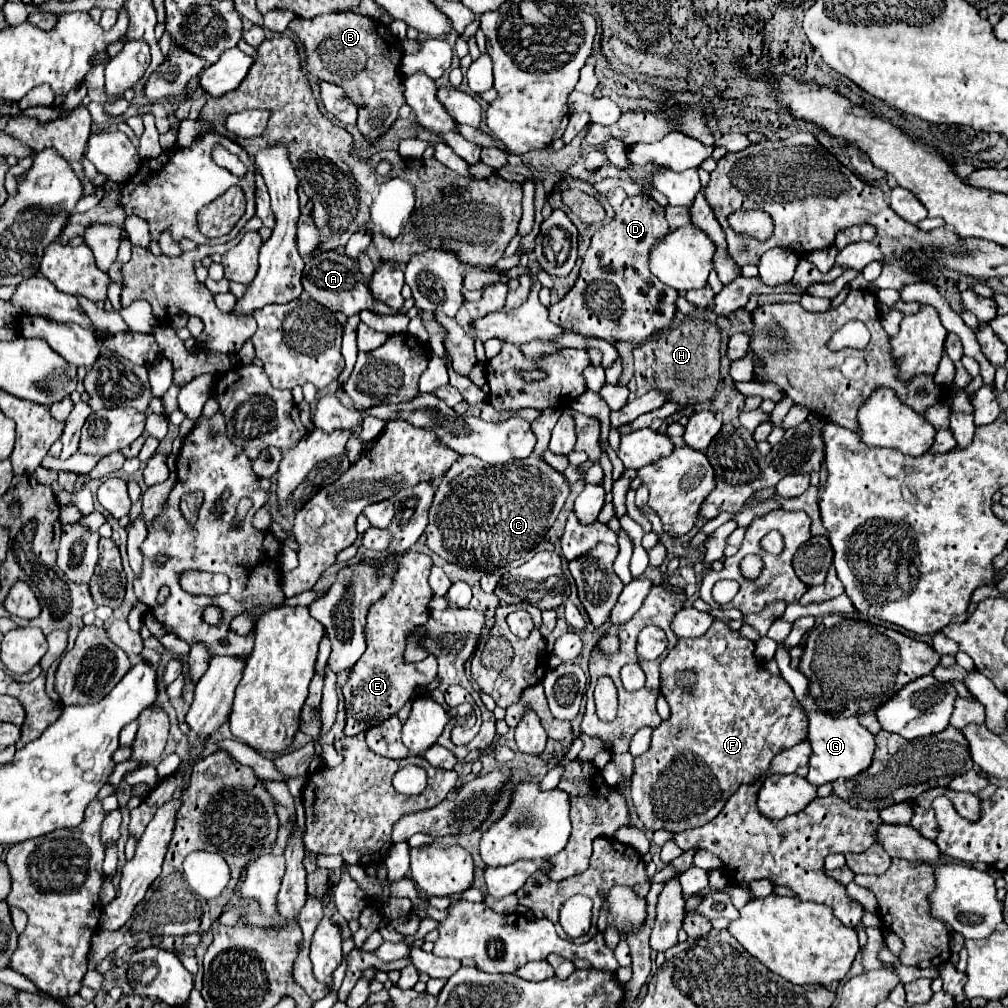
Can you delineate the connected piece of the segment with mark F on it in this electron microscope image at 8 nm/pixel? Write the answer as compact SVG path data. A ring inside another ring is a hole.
M715 622L713 628L701 636L701 638L681 638L677 642L677 646L673 650L669 650L667 658L661 662L659 666L659 672L661 672L661 694L665 696L665 700L669 702L669 708L671 708L671 718L661 722L659 728L653 730L653 740L651 740L651 746L645 754L641 756L635 756L635 770L633 770L633 776L631 776L631 800L635 804L635 810L637 810L637 816L641 818L641 822L645 824L647 830L659 830L659 828L665 828L669 832L681 832L681 830L687 830L687 828L699 828L699 826L705 826L707 822L711 822L719 812L721 808L725 806L727 798L741 786L741 784L753 784L759 776L763 776L767 770L769 770L769 764L773 762L773 756L781 754L785 748L793 748L797 744L801 744L805 738L807 738L807 724L805 724L805 710L797 704L797 698L793 696L793 690L789 688L789 684L779 678L779 676L771 676L765 672L763 668L763 662L759 662L755 656L753 656L753 642L743 638L739 632L733 632L729 630L727 624L723 622Z

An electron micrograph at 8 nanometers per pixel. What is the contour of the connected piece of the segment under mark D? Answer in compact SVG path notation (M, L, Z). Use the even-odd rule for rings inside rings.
M645 194L625 198L621 212L591 238L575 286L557 304L549 306L551 320L583 336L625 342L633 342L629 340L629 334L623 332L625 324L637 322L637 342L633 344L641 344L647 336L669 328L677 312L675 302L679 292L661 284L661 280L657 280L649 270L649 252L667 230L665 208L653 198ZM631 278L637 278L637 282L625 282Z

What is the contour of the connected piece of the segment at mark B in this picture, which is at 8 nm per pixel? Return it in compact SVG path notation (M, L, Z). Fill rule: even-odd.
M337 12L337 14L315 16L311 20L295 18L289 24L289 30L301 40L301 44L305 48L309 74L317 76L319 80L327 80L327 82L333 82L333 84L341 86L345 90L345 94L353 100L353 104L359 110L357 128L367 138L373 140L373 138L381 136L397 120L397 112L405 104L405 98L403 98L403 80L399 80L401 78L399 76L399 64L401 64L401 56L403 56L403 46L401 46L401 40L395 38L389 32L389 28L385 28L383 24L371 20L371 18L363 16L363 14Z

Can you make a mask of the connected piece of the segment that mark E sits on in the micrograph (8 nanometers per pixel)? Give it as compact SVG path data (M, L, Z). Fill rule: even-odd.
M405 552L399 558L399 570L393 578L393 588L377 602L377 606L371 606L371 612L367 616L367 650L353 666L351 678L343 688L345 694L345 708L347 708L347 726L345 734L355 736L365 732L367 728L381 724L385 718L393 716L407 700L413 698L417 688L427 688L427 684L433 682L437 660L435 656L427 656L423 662L405 664L403 662L403 650L407 643L408 633L425 624L429 618L429 600L433 596L427 578L429 570L433 566L433 560L427 554L421 552Z

